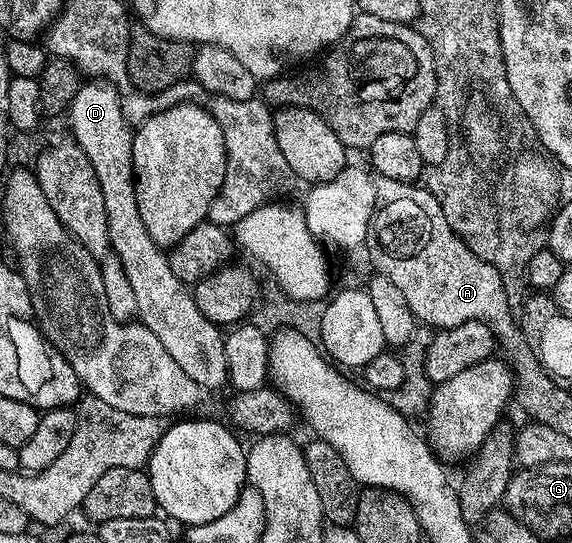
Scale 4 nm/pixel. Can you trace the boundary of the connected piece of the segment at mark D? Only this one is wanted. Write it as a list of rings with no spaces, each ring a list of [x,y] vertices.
[[[87,80],[80,85],[77,96],[73,96],[70,110],[65,118],[71,121],[70,137],[83,150],[97,176],[97,184],[101,186],[101,196],[105,202],[107,217],[107,241],[110,249],[121,260],[125,268],[125,276],[129,276],[129,288],[133,288],[135,314],[161,344],[165,344],[165,352],[181,364],[181,369],[189,380],[197,380],[197,384],[214,392],[219,385],[227,382],[227,361],[223,347],[224,335],[220,327],[201,316],[201,308],[197,308],[195,295],[188,283],[173,276],[167,254],[145,232],[145,224],[141,224],[141,212],[137,208],[137,192],[135,191],[135,173],[133,172],[133,130],[126,116],[121,112],[120,93],[116,87],[106,80]]]

